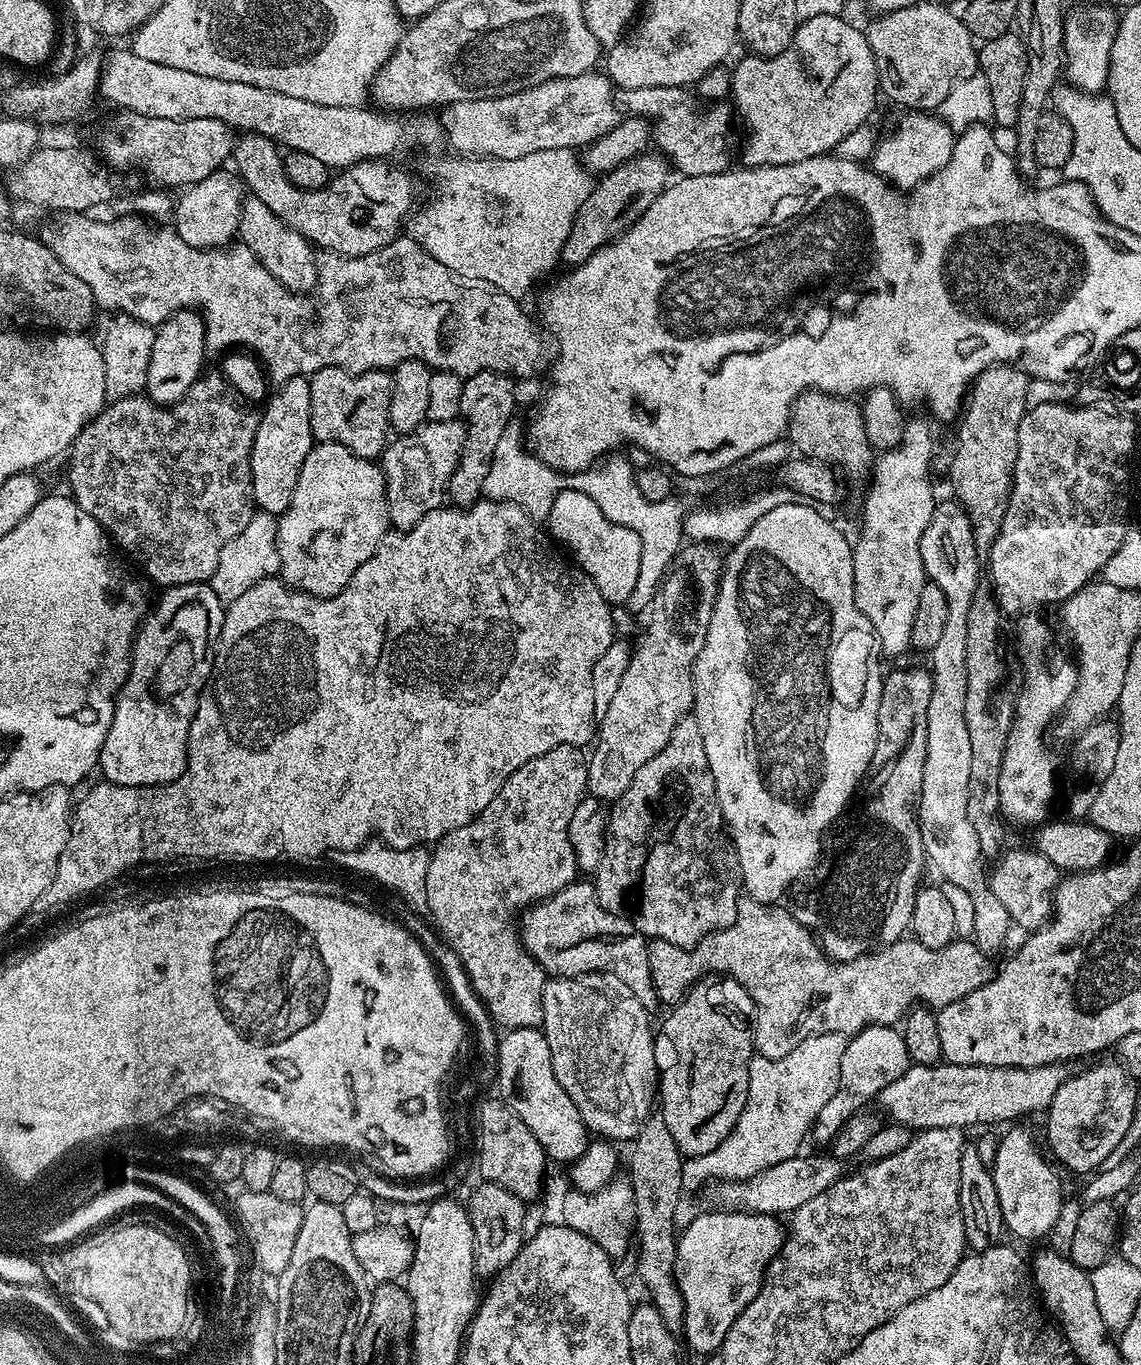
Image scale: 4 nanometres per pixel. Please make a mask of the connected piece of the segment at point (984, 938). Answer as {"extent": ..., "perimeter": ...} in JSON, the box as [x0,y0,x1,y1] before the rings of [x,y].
{"extent":[917,508,1012,954],"perimeter":[[[944,508],[939,509],[935,515],[932,516],[930,520],[930,525],[926,526],[926,530],[923,531],[922,541],[919,542],[919,553],[922,557],[922,566],[924,570],[924,575],[927,578],[929,583],[932,583],[940,590],[942,590],[944,596],[947,600],[947,614],[945,621],[945,629],[942,630],[941,639],[938,641],[937,645],[934,646],[934,650],[928,654],[928,660],[930,660],[932,666],[930,665],[930,673],[932,677],[932,686],[931,686],[931,695],[929,696],[929,702],[924,715],[922,722],[924,729],[926,730],[926,759],[925,759],[925,769],[922,772],[922,790],[920,791],[920,801],[917,804],[917,816],[919,818],[919,833],[922,834],[923,850],[925,854],[925,861],[943,877],[942,880],[947,884],[952,884],[958,886],[966,894],[970,894],[970,903],[973,905],[973,917],[974,922],[972,923],[971,937],[973,943],[976,943],[985,954],[993,954],[992,952],[996,951],[1004,942],[1007,934],[1008,928],[1011,929],[1012,923],[1009,918],[1008,912],[1004,909],[1003,905],[994,895],[994,892],[990,890],[989,879],[987,878],[985,869],[982,870],[982,857],[980,854],[980,847],[978,846],[977,834],[974,831],[974,826],[970,823],[970,816],[967,813],[966,809],[966,799],[967,791],[969,790],[969,780],[970,780],[970,765],[971,765],[971,747],[970,747],[970,736],[967,733],[966,727],[966,625],[967,625],[967,615],[970,612],[970,602],[973,601],[973,596],[976,591],[979,591],[980,584],[978,584],[978,559],[980,559],[979,553],[976,551],[976,543],[973,540],[972,524],[969,521],[969,518],[965,513],[958,508],[953,508],[954,510],[944,510]]]}

